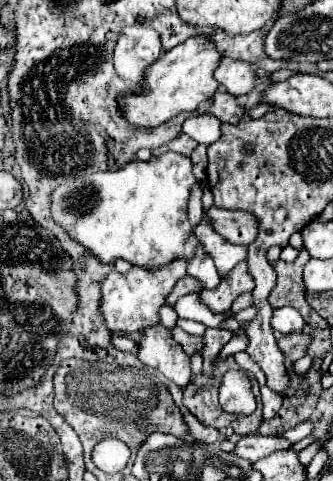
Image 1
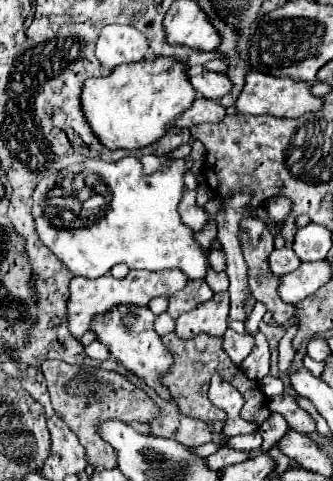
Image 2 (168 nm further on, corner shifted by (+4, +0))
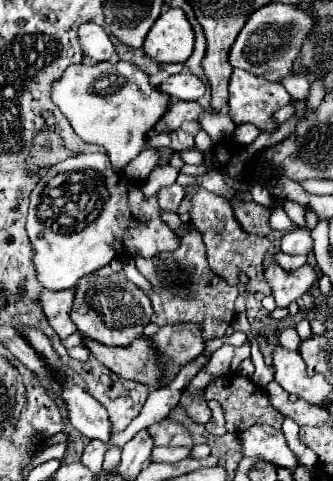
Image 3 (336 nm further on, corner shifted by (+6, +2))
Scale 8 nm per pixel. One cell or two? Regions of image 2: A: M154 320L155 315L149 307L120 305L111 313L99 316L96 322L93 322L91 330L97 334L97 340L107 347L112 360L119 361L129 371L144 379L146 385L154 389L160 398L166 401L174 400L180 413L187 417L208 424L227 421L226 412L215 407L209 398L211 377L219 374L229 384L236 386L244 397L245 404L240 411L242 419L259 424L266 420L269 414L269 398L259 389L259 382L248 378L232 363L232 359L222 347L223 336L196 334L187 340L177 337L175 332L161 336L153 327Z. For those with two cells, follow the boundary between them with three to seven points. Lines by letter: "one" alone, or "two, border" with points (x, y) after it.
A: two, border (161, 336), (161, 341), (171, 353), (172, 362), (160, 380), (170, 393), (172, 399)

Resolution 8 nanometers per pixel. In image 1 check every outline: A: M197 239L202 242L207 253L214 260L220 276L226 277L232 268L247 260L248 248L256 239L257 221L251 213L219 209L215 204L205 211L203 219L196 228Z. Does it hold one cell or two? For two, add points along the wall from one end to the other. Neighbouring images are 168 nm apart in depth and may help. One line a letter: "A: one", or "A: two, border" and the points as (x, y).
A: two, border (205, 217), (208, 225), (218, 235), (221, 235), (230, 243), (246, 246)

